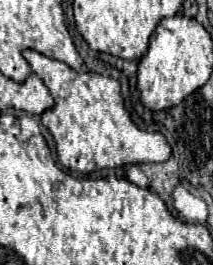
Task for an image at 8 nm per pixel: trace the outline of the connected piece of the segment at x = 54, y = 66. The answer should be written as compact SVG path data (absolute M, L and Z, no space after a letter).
M25 49L23 57L29 67L49 89L55 105L41 113L41 123L49 129L55 141L57 159L69 171L81 175L115 169L127 163L159 163L167 161L171 147L161 133L141 131L125 111L119 81L91 71L75 71L63 61L45 57L33 49Z

